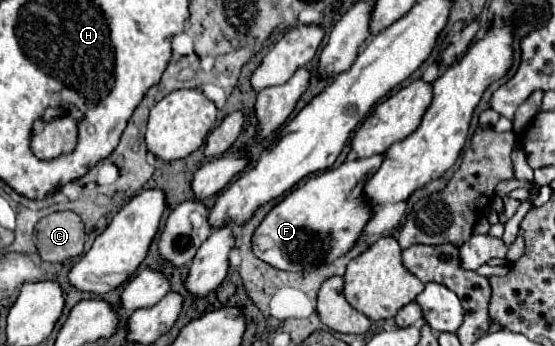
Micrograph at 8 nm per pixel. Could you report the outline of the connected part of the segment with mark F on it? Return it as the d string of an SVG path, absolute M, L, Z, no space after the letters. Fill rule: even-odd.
M384 155L344 161L342 165L310 177L304 185L290 191L264 217L252 237L252 247L258 259L282 271L314 271L320 265L330 265L338 257L356 247L364 227L370 221L372 207L364 193L366 177L376 171Z

